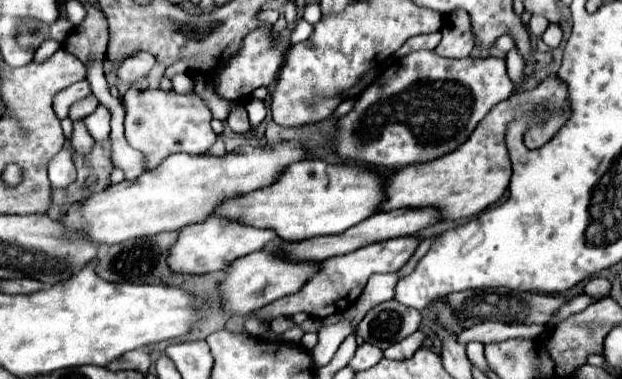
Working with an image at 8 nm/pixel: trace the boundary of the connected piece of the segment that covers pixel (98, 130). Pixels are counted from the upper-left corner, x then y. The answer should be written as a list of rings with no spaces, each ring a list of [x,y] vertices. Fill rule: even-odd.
[[[98,105],[98,109],[84,119],[84,123],[94,141],[104,141],[110,135],[110,111],[104,105]]]

